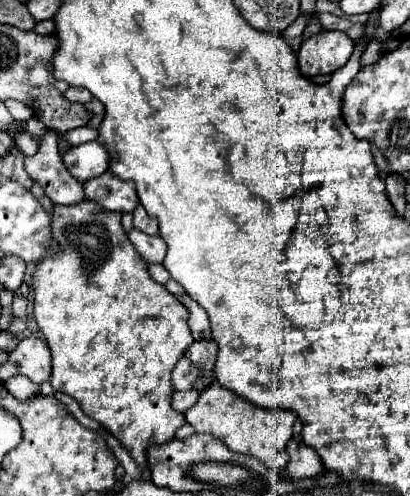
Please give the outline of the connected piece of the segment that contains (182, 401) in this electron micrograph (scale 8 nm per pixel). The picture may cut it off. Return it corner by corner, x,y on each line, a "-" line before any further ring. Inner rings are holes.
183,390
183,392
173,392
173,402
171,406
177,410
177,412
185,412
187,408
191,408
199,398
199,392
195,390

